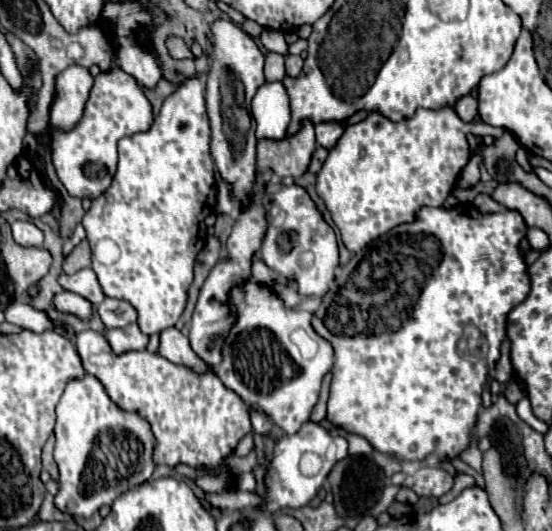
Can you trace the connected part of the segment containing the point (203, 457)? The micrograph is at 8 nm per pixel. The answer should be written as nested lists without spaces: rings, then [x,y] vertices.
[[[80,331],[72,341],[84,369],[100,379],[110,399],[118,407],[126,411],[138,411],[144,419],[148,419],[158,441],[154,451],[154,461],[158,465],[218,465],[234,451],[246,433],[252,433],[246,403],[242,403],[234,391],[224,387],[224,383],[214,373],[198,375],[188,367],[174,365],[168,359],[162,359],[158,353],[148,351],[114,355],[104,335],[96,331]]]

